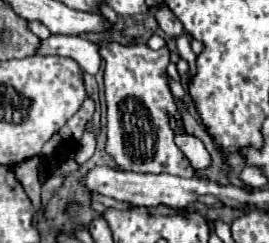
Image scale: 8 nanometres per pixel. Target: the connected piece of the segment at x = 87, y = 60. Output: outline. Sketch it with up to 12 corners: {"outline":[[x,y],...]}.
{"outline":[[50,35],[36,55],[70,57],[84,73],[102,63],[98,45],[74,35]]}

